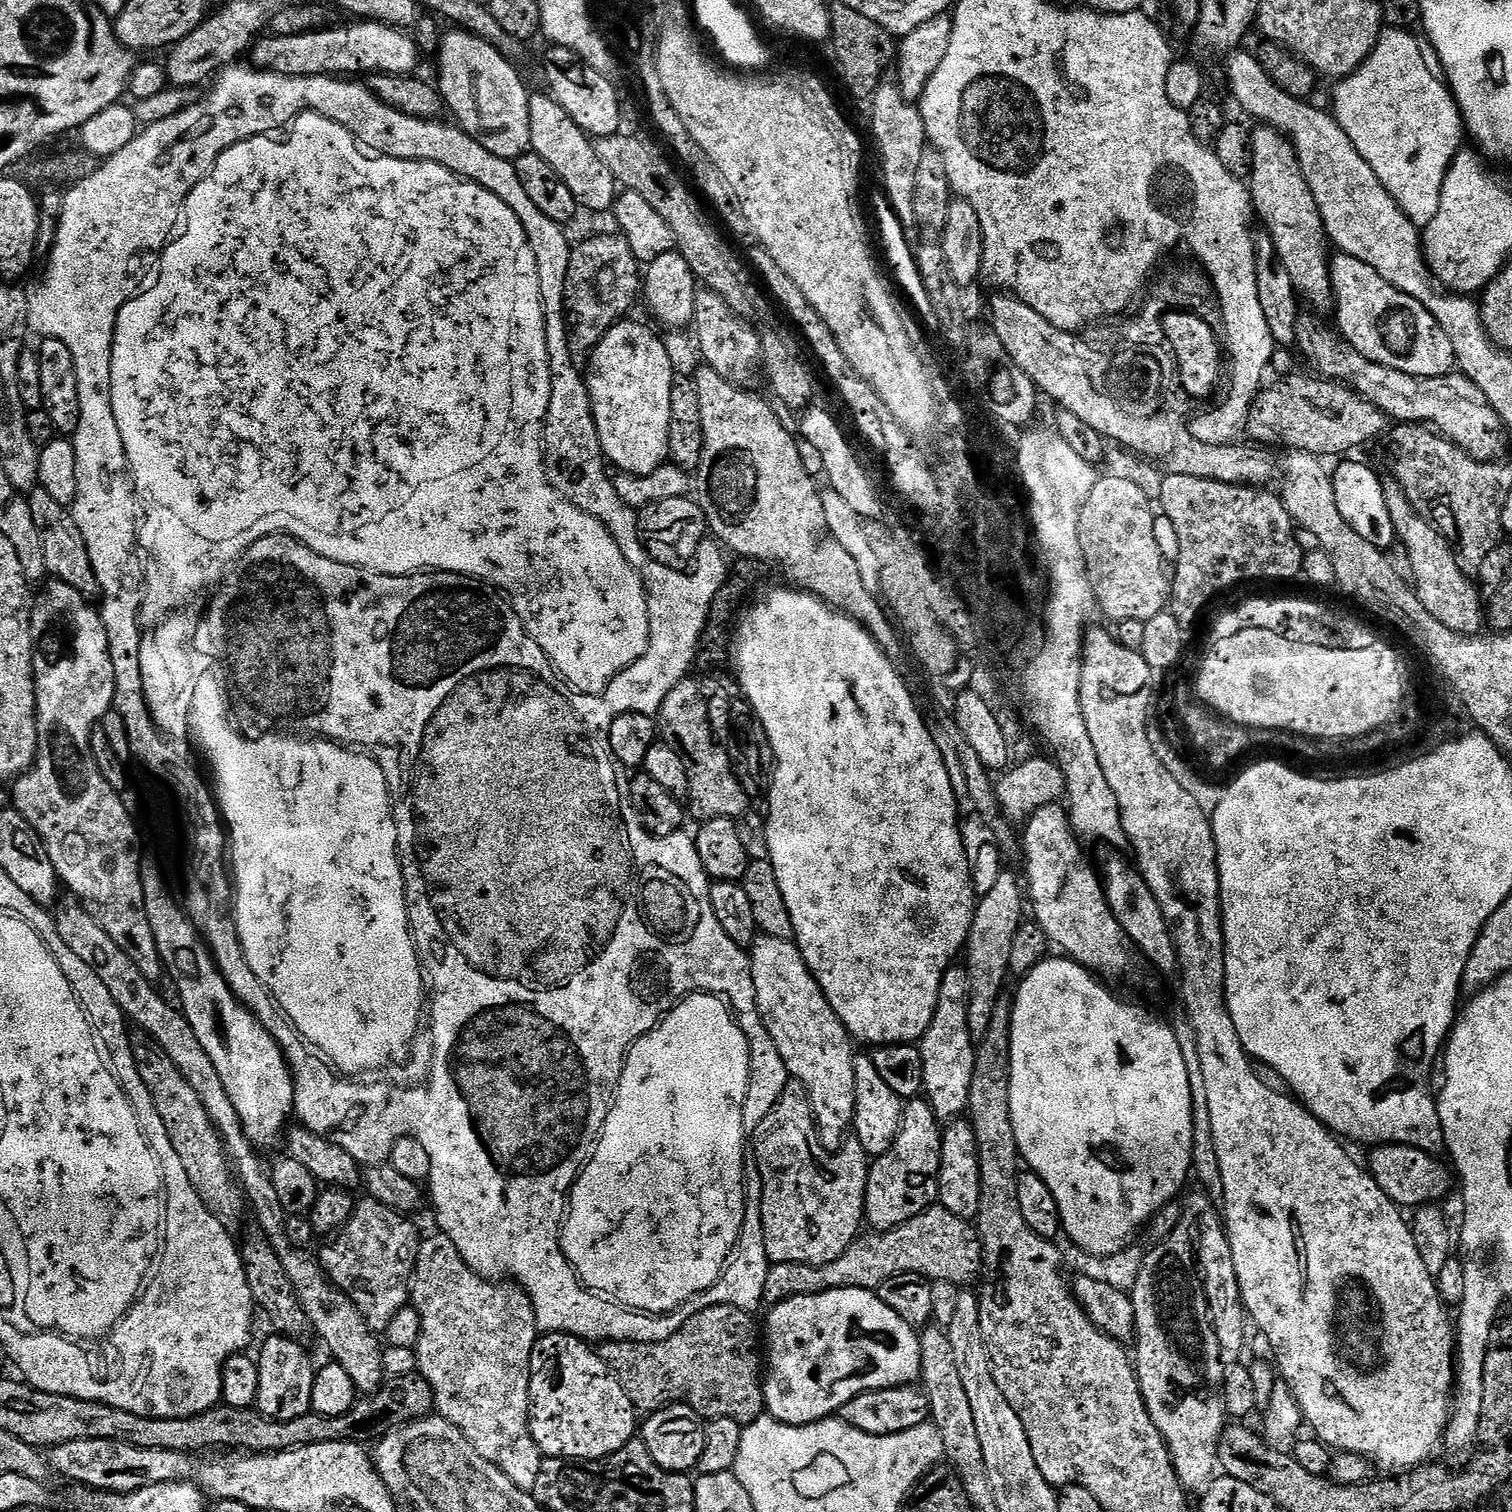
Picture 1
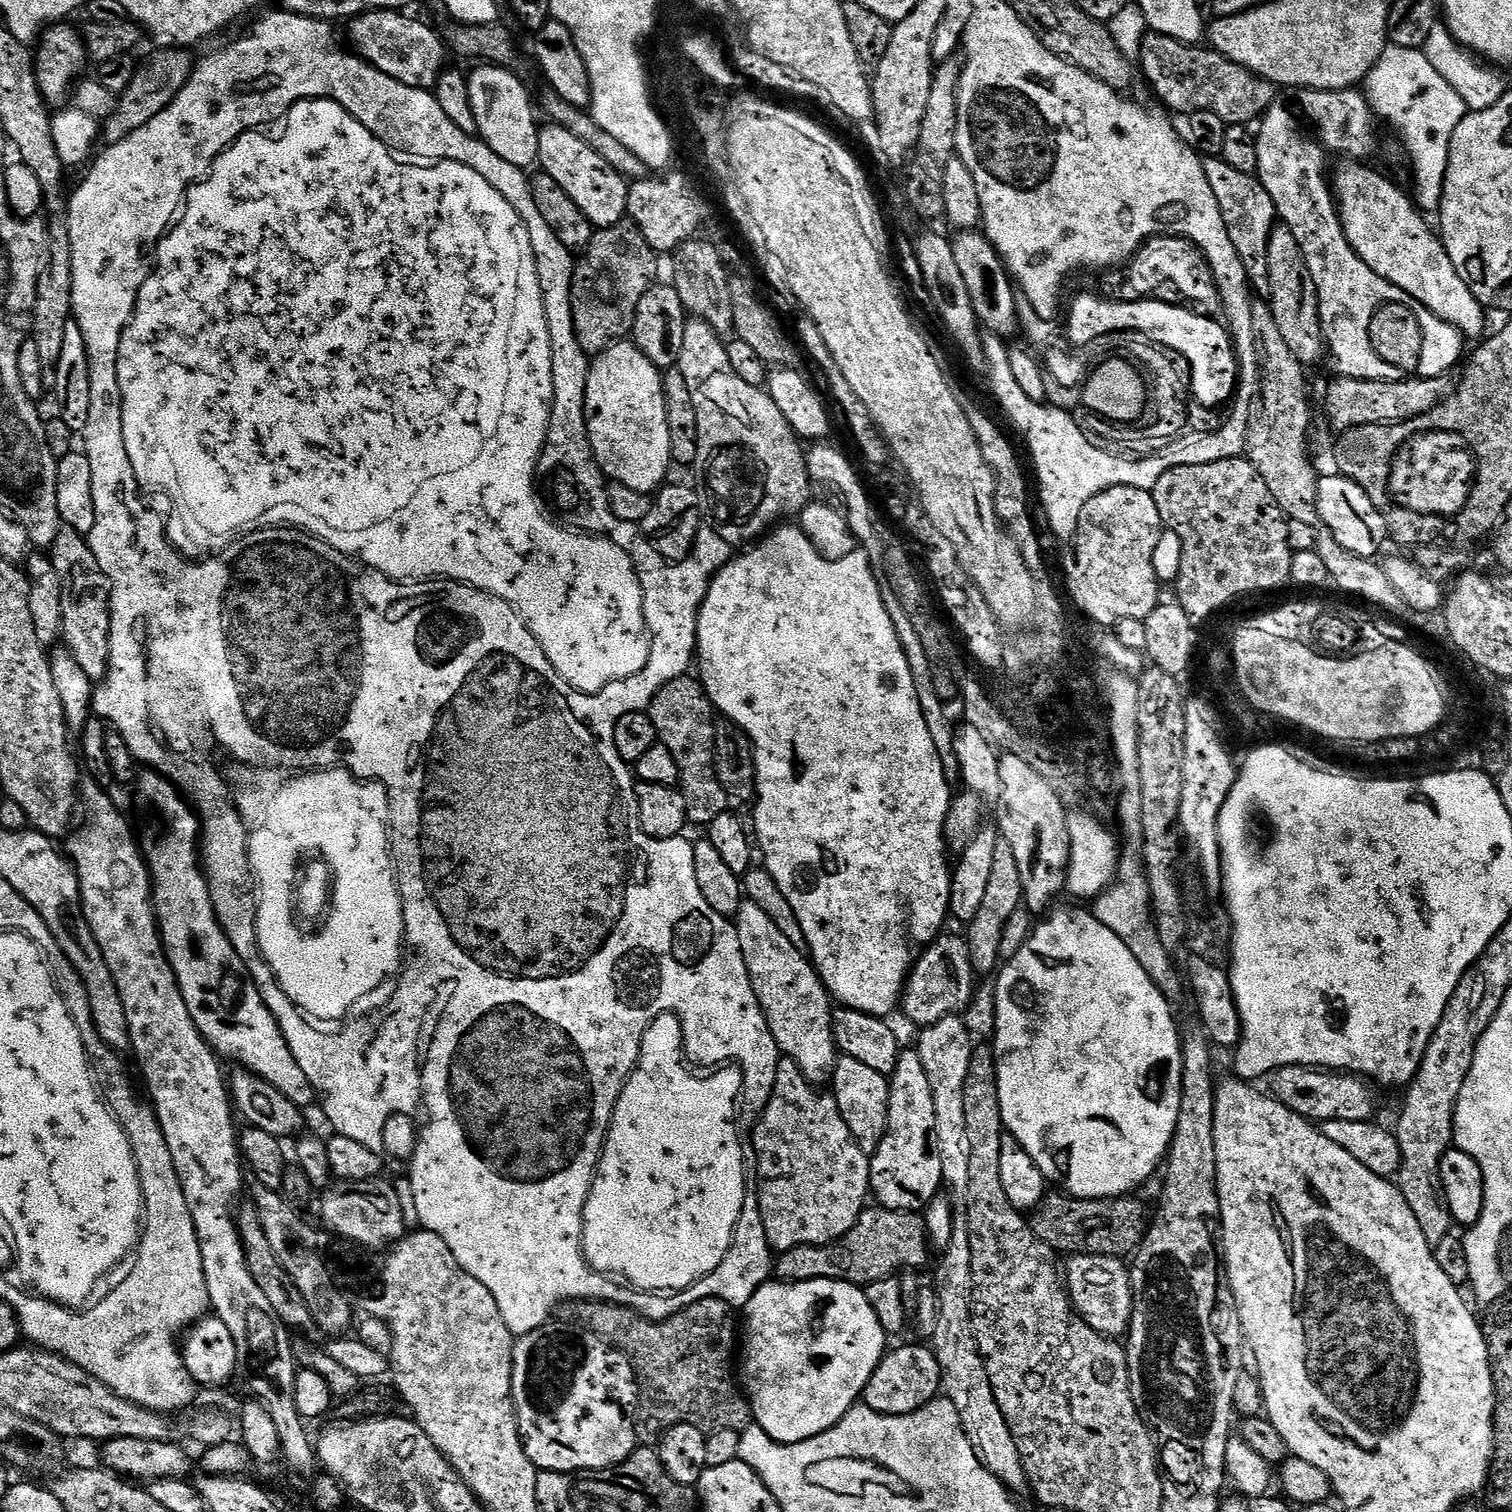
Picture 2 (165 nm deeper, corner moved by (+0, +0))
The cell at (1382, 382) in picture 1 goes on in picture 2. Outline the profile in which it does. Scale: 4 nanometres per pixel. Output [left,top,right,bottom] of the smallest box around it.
[1266,223,1326,366]

